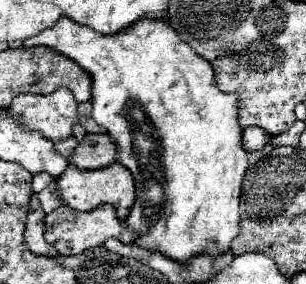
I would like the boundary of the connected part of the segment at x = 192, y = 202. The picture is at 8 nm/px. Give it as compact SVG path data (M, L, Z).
M57 19L53 27L25 39L23 45L51 47L73 59L91 75L91 115L111 133L119 147L117 161L125 165L135 179L135 205L127 215L129 227L137 233L135 243L157 249L183 263L201 253L221 255L229 251L233 237L239 233L239 195L247 169L247 153L241 147L237 95L219 91L213 79L213 67L197 57L163 19L157 19L157 23L141 19L141 23L133 23L133 27L121 31L121 35L97 35L91 27L81 27L71 19Z

